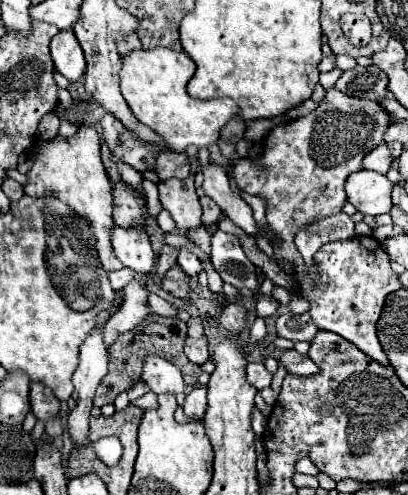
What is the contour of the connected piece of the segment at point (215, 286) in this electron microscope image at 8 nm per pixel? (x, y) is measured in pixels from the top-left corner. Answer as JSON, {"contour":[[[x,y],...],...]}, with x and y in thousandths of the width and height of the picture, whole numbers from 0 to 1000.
{"contour":[[[500,535],[500,547],[510,552],[510,580],[515,580],[515,588],[525,588],[525,592],[544,592],[544,564],[539,564],[539,556],[515,539],[515,535]]]}

